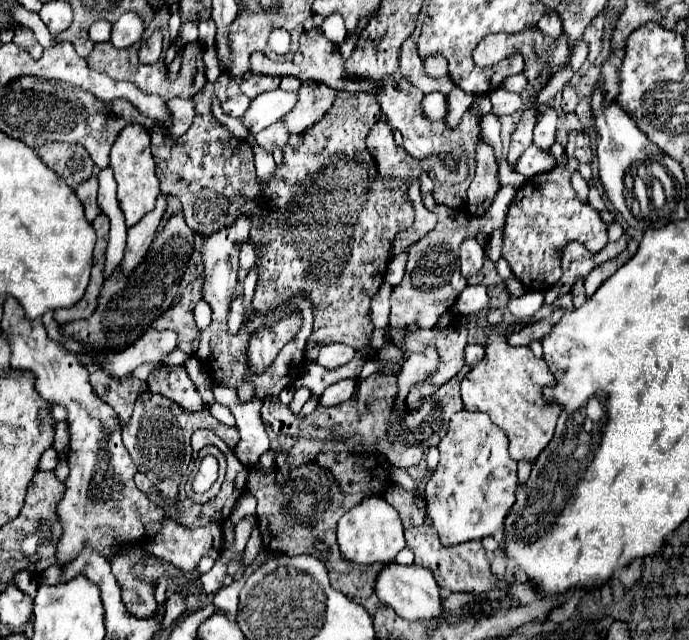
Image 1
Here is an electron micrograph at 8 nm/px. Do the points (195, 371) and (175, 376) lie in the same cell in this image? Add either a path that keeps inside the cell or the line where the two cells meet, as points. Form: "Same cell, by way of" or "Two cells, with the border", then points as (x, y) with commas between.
Two cells, with the border (183, 366), (191, 381), (198, 387), (198, 392), (200, 392), (202, 400), (207, 407)

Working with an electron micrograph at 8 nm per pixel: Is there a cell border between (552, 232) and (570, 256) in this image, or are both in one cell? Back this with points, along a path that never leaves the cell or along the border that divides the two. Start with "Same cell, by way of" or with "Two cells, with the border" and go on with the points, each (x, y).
Two cells, with the border (545, 292), (561, 280), (562, 271), (559, 262), (559, 249), (565, 246), (567, 241), (576, 240), (587, 251), (593, 253), (604, 250), (610, 242)

